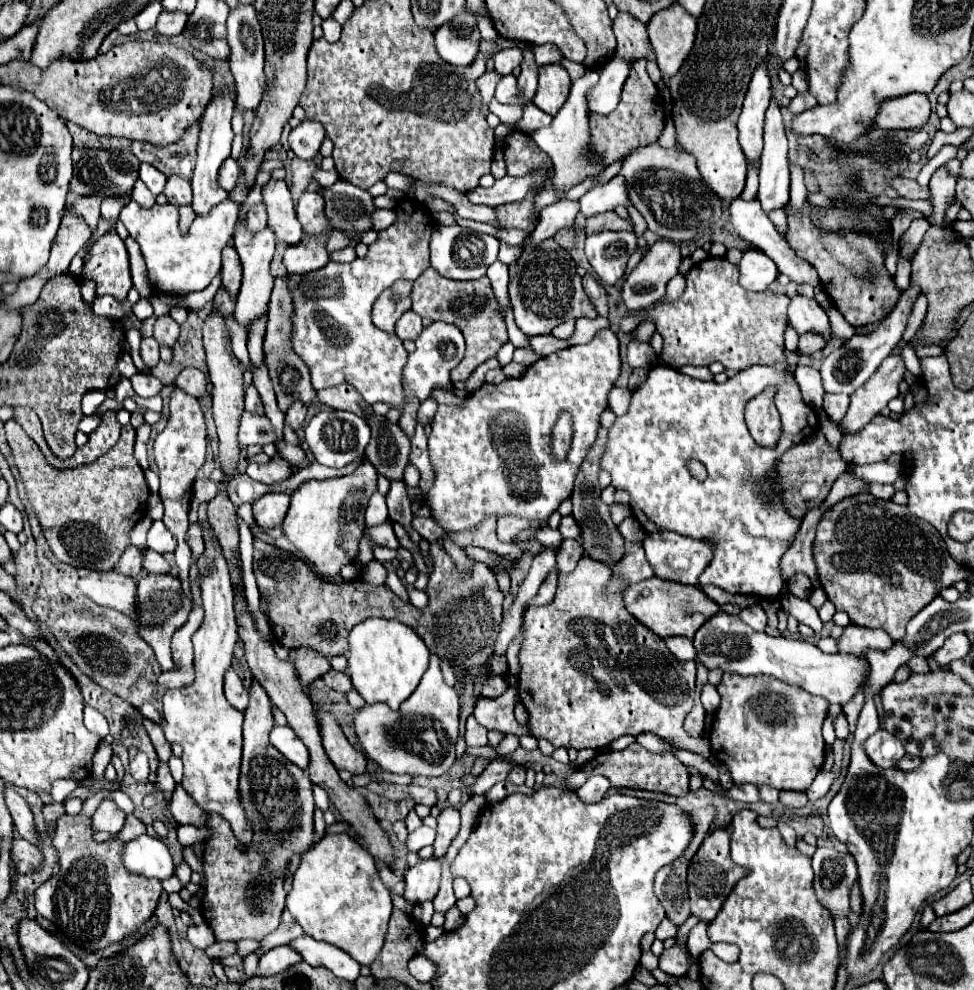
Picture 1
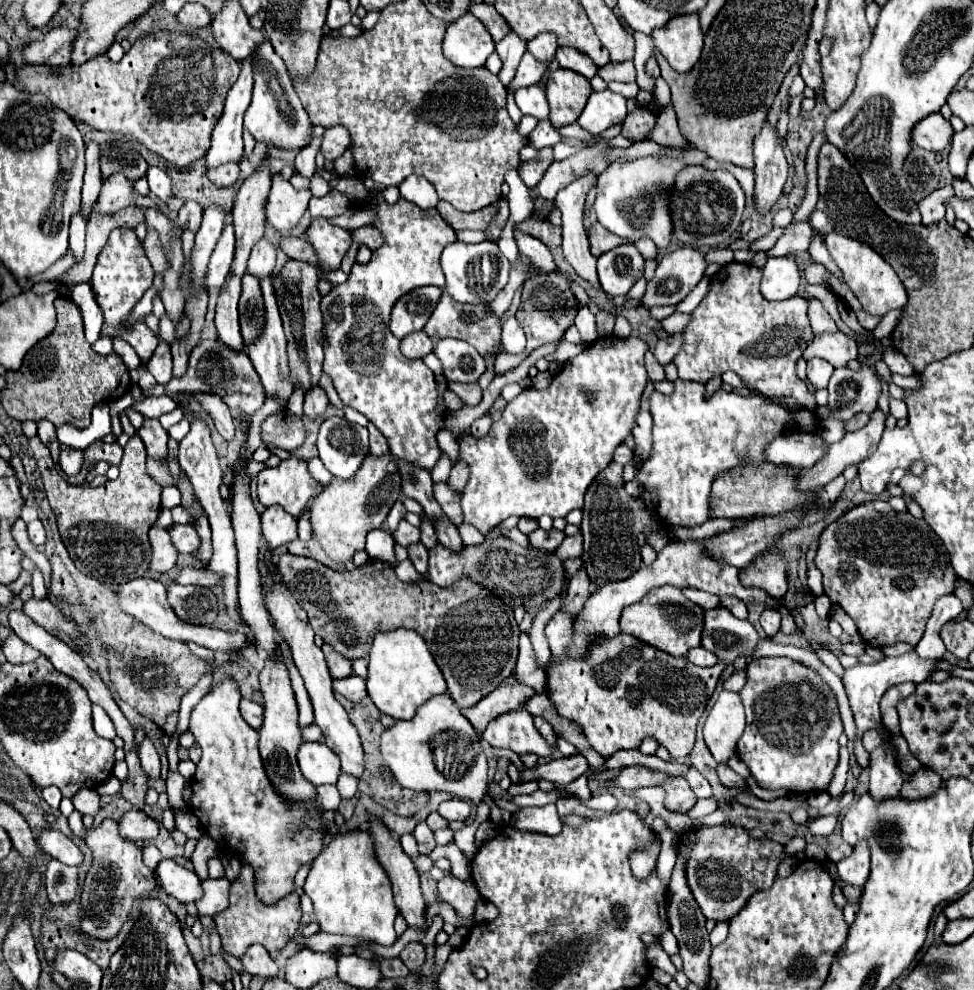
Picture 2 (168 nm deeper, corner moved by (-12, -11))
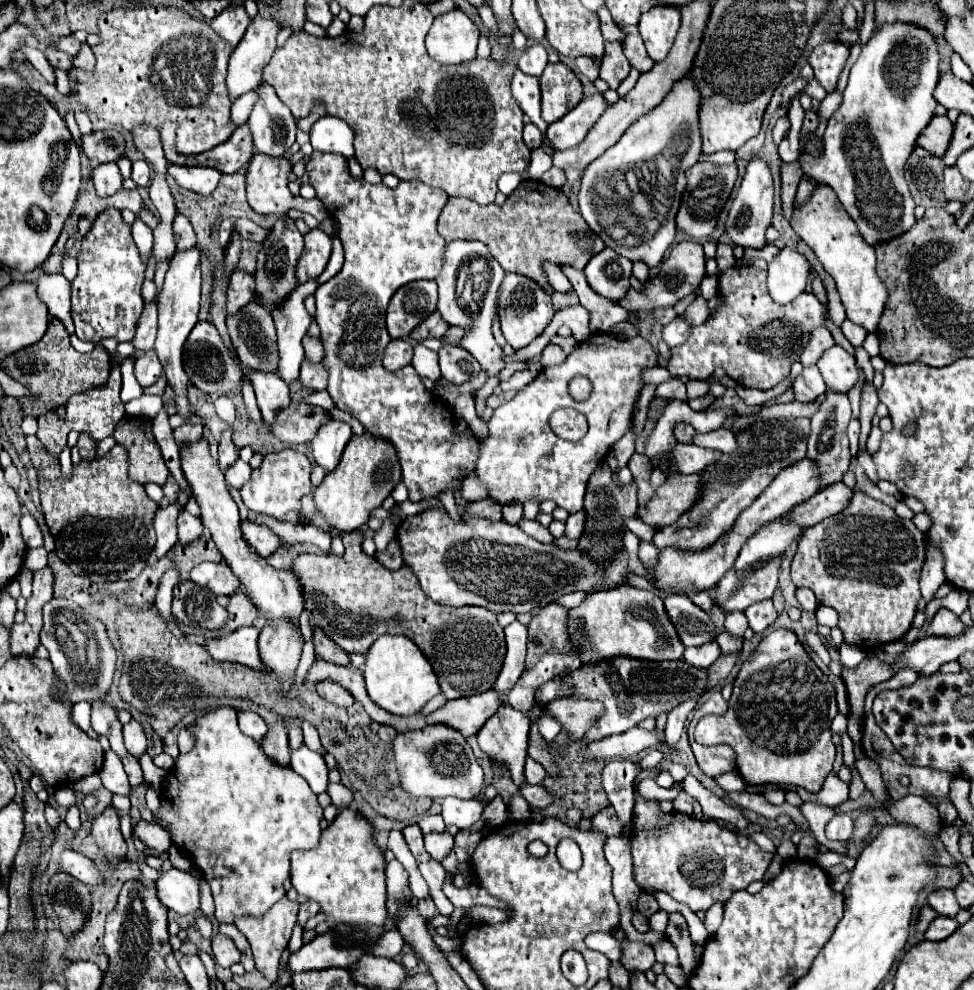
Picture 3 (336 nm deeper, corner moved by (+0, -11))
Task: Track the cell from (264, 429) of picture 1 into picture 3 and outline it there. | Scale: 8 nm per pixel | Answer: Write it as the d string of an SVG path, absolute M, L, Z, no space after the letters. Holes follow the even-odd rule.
M290 403L290 407L276 415L274 423L270 425L270 431L274 437L288 445L308 443L320 429L320 425L324 425L328 419L330 415L322 407Z

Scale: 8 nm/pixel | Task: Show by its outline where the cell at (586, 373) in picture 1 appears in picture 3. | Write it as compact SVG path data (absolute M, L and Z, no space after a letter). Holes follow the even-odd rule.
M594 333L584 339L562 365L546 367L542 373L526 385L514 399L494 409L488 421L488 437L480 441L480 453L476 461L476 475L488 487L488 497L500 505L510 503L544 503L554 501L568 513L582 509L588 477L604 461L608 449L628 431L634 399L640 393L640 371L648 365L658 365L658 355L650 343L642 337L622 339L616 345L608 345L614 339L606 333ZM574 375L586 375L592 381L592 395L586 403L576 403L568 395L568 381ZM560 407L572 407L588 419L588 433L572 443L560 439L550 429L550 415Z

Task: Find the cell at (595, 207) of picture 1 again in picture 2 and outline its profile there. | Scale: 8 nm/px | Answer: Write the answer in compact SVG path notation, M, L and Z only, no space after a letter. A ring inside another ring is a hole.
M652 155L640 157L624 163L612 163L598 177L598 195L596 195L596 217L598 221L618 237L626 237L630 243L640 237L650 237L658 249L666 249L672 239L672 219L670 219L670 191L676 183L678 171L686 167L684 161Z

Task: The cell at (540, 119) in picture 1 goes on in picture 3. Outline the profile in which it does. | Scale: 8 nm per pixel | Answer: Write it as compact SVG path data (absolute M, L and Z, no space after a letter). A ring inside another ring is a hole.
M528 123L524 127L524 143L530 147L530 149L538 149L542 145L542 133L540 129L534 125L534 123Z

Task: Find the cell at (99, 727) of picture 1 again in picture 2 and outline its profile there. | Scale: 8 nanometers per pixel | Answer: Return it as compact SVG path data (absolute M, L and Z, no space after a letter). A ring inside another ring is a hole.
M92 705L92 721L94 721L94 731L104 737L104 739L112 739L116 737L116 731L112 727L112 721L108 719L108 715L104 715L104 711L100 711L100 707Z

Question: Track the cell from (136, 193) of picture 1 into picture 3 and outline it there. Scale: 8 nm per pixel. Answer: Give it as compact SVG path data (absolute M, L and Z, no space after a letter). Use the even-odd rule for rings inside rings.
M104 163L92 169L92 181L98 197L112 197L122 189L122 175L116 163Z

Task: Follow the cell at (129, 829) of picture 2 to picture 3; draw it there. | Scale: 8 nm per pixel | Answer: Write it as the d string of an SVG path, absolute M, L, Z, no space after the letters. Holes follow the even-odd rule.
M140 819L134 827L132 827L134 837L138 837L142 843L146 843L150 849L156 849L160 853L168 851L168 847L172 845L170 835L158 825L158 823L148 823L144 819Z

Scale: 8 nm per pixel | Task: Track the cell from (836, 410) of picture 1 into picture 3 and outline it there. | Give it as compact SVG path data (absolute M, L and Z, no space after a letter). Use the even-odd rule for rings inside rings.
M852 419L848 425L848 437L850 437L850 453L856 455L858 451L858 435L860 435L860 421Z

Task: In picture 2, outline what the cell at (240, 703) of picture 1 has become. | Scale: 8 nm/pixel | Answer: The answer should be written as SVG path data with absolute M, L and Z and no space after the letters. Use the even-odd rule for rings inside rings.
M242 699L240 703L240 711L242 711L242 717L246 719L246 723L254 729L260 729L262 727L262 721L264 721L264 707L250 701L250 699Z

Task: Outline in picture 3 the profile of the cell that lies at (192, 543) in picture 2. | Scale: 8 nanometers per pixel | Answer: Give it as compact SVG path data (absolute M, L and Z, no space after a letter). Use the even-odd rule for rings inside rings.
M186 509L180 511L180 517L178 517L178 543L188 545L188 543L196 541L202 535L202 529L204 527L202 527L200 517L190 515Z

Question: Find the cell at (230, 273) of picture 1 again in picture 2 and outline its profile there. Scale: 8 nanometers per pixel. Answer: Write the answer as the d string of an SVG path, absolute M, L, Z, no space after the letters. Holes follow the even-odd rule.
M244 275L242 279L242 295L240 295L240 327L244 345L248 345L264 327L264 299L260 295L260 281L252 275Z

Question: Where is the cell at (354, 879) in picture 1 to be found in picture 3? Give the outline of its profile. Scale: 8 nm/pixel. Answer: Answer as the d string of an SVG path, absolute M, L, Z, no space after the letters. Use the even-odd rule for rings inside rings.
M344 809L338 813L334 823L322 831L320 843L310 851L294 851L292 853L292 885L298 895L304 895L320 905L320 911L332 919L334 923L344 925L384 925L386 911L386 861L384 853L372 841L372 827L366 819L356 819L356 813Z

